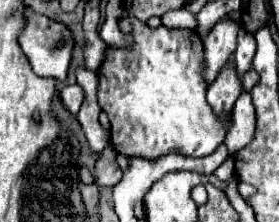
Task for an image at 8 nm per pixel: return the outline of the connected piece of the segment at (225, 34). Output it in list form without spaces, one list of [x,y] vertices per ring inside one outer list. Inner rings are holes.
[[[226,16],[212,28],[208,38],[204,40],[204,52],[206,52],[206,72],[204,72],[204,78],[208,80],[208,84],[216,78],[220,68],[234,54],[238,30],[240,30],[240,22],[238,20],[230,20]]]

